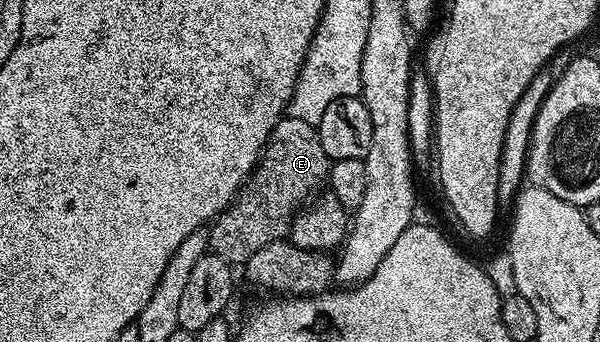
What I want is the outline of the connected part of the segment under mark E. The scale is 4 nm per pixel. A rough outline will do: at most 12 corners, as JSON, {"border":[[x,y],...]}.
{"border":[[279,120],[209,247],[243,265],[327,183],[316,124]]}

